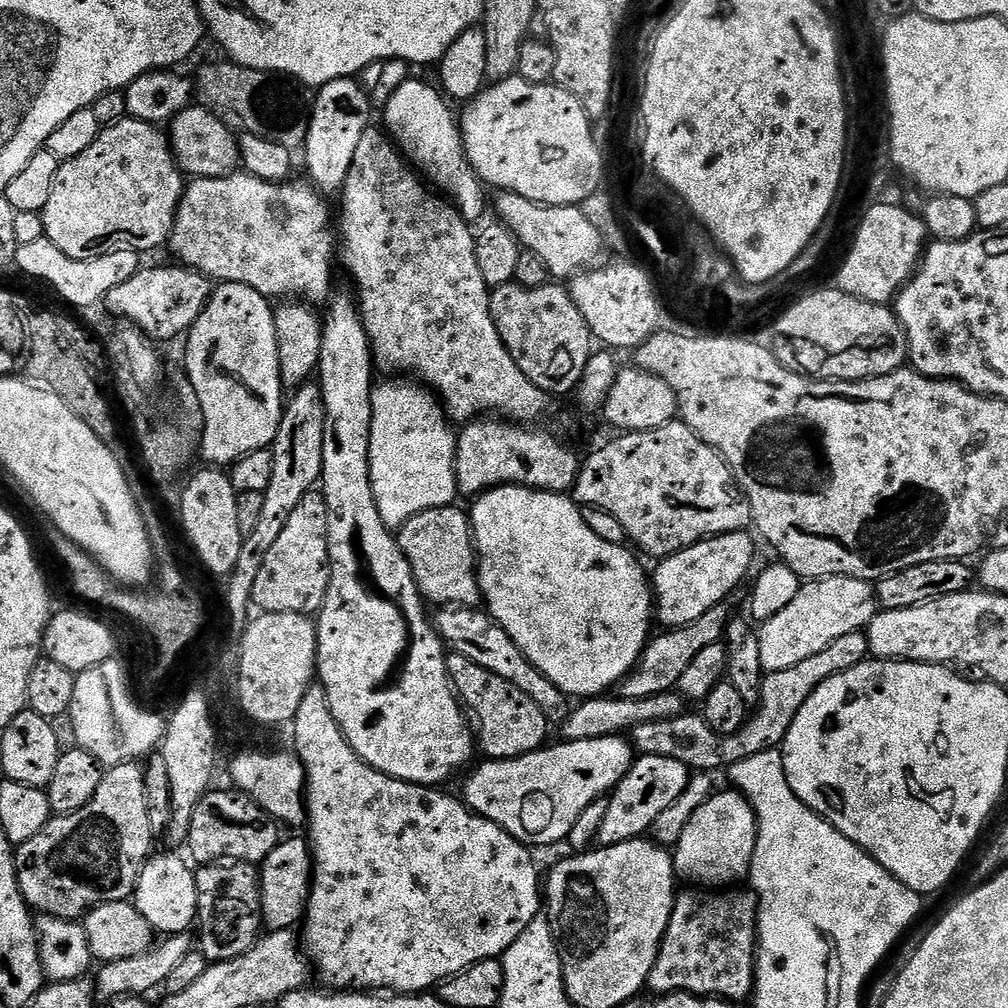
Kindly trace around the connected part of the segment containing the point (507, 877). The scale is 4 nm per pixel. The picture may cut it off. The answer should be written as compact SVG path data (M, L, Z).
M313 686L306 690L291 728L296 735L295 755L306 777L306 829L312 849L312 890L308 894L308 908L302 919L302 948L307 959L314 965L315 975L316 972L320 975L324 983L321 985L332 990L387 990L393 994L426 992L435 989L442 981L464 972L471 964L503 957L504 951L520 937L522 930L541 915L542 876L536 873L536 864L528 853L531 851L485 816L477 816L463 799L456 797L455 800L436 786L395 780L358 758L350 742L346 742L323 688Z

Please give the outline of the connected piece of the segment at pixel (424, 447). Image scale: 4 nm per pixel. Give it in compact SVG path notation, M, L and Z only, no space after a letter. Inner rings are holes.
M392 378L389 384L377 383L372 390L372 425L370 426L370 486L374 490L374 502L378 506L378 514L382 514L382 522L390 530L398 530L410 518L422 514L426 510L435 508L447 508L453 503L452 499L457 499L456 491L456 437L453 425L446 419L446 413L437 397L423 383L412 382L416 384L407 384L407 379Z

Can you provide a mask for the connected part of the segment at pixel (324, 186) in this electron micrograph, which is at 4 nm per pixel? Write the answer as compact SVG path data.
M355 79L335 80L319 85L320 92L311 101L311 115L308 118L308 133L305 136L302 154L308 167L307 179L313 188L325 197L343 193L344 183L354 162L354 150L362 142L362 134L368 127L368 120L374 112L369 93Z

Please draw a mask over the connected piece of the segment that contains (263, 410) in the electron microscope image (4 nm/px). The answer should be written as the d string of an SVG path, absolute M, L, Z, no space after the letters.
M224 282L213 287L212 297L206 302L194 326L186 333L188 349L184 352L182 364L187 371L188 381L194 386L194 394L198 394L200 413L204 416L199 455L205 456L209 465L231 466L252 452L271 449L278 434L286 403L286 389L280 381L273 311L269 297L258 294L258 290L245 284Z

